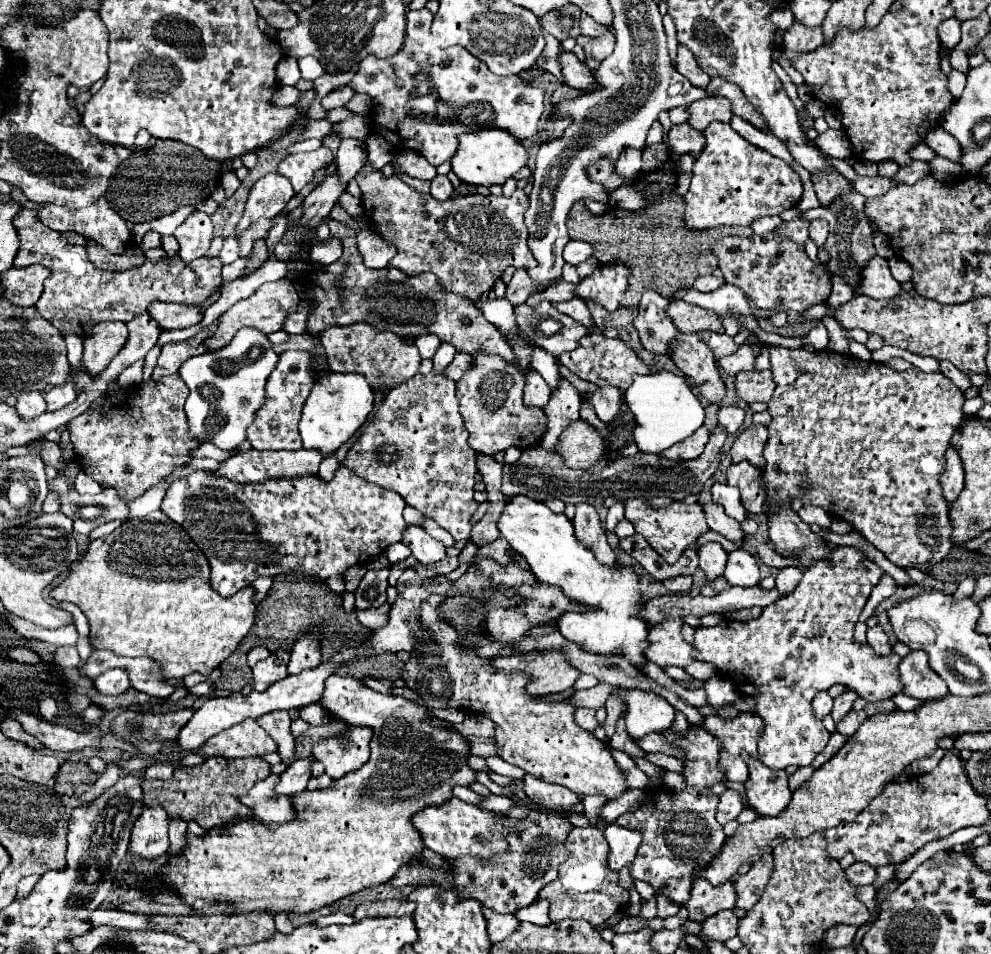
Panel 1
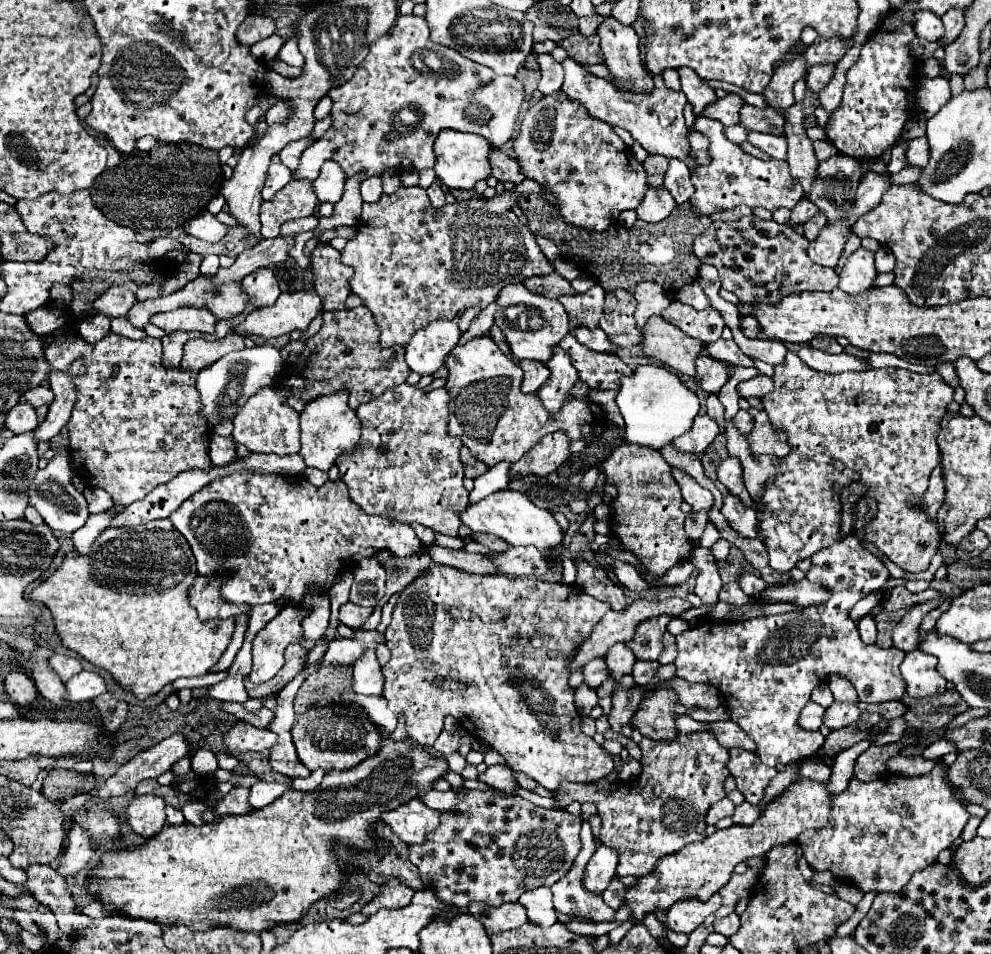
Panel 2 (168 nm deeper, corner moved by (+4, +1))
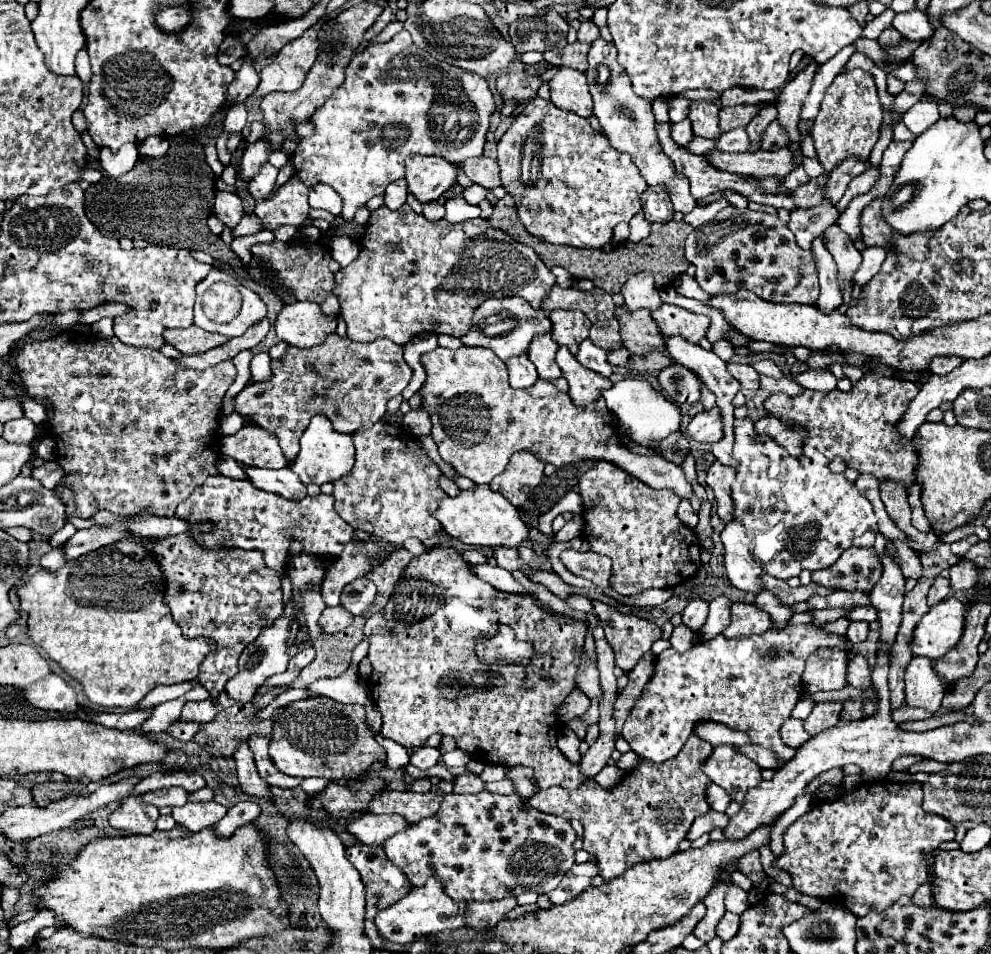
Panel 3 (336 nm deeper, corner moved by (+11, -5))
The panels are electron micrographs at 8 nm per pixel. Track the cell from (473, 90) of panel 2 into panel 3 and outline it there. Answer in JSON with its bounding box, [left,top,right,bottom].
[291,30,497,220]

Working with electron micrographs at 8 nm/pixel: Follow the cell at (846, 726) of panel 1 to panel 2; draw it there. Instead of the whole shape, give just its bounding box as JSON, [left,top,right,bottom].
[824,702,860,730]

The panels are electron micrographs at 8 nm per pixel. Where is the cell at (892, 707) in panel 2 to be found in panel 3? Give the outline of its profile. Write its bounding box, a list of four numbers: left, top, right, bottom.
[891,706,931,722]

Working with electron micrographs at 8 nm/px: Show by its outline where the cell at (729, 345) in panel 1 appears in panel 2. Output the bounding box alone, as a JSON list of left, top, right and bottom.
[706,340,754,366]

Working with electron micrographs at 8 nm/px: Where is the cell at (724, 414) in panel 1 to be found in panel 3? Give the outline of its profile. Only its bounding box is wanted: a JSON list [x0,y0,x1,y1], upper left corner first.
[731,418,877,580]

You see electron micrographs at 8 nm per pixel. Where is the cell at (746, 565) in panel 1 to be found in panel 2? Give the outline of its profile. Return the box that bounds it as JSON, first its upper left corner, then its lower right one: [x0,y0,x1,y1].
[740,574,766,596]

